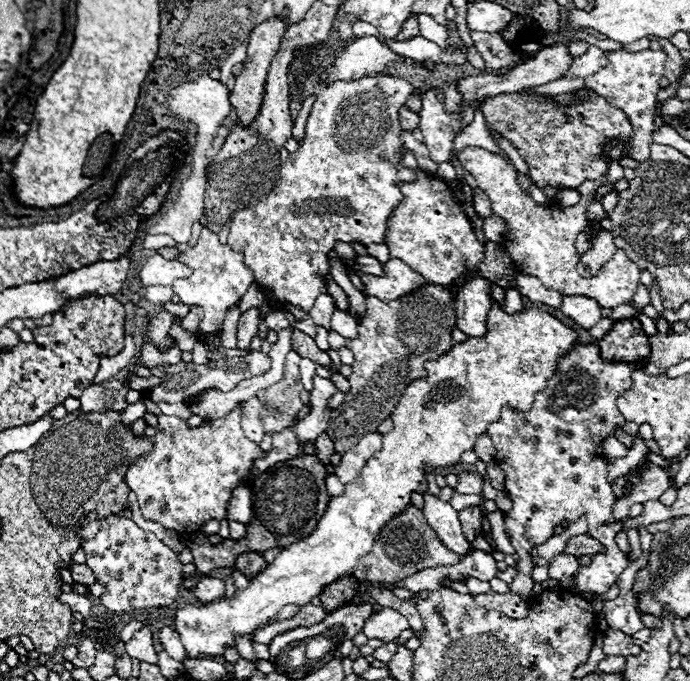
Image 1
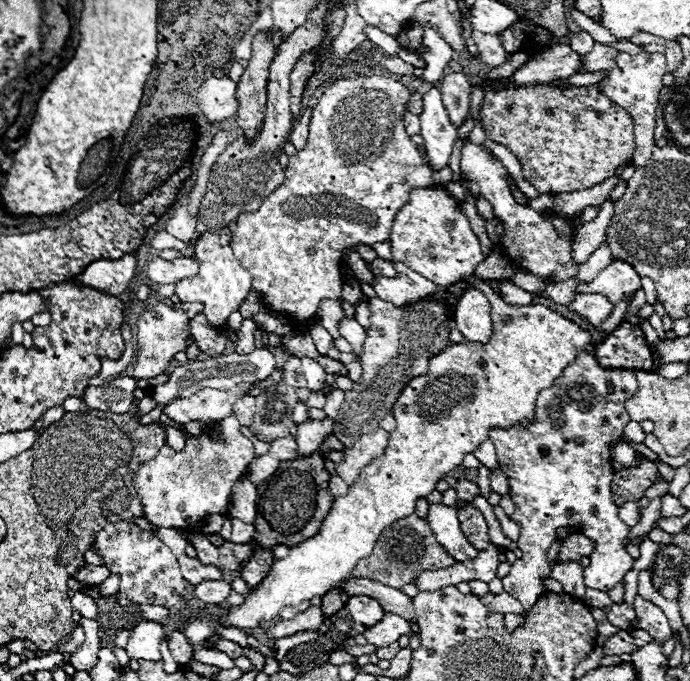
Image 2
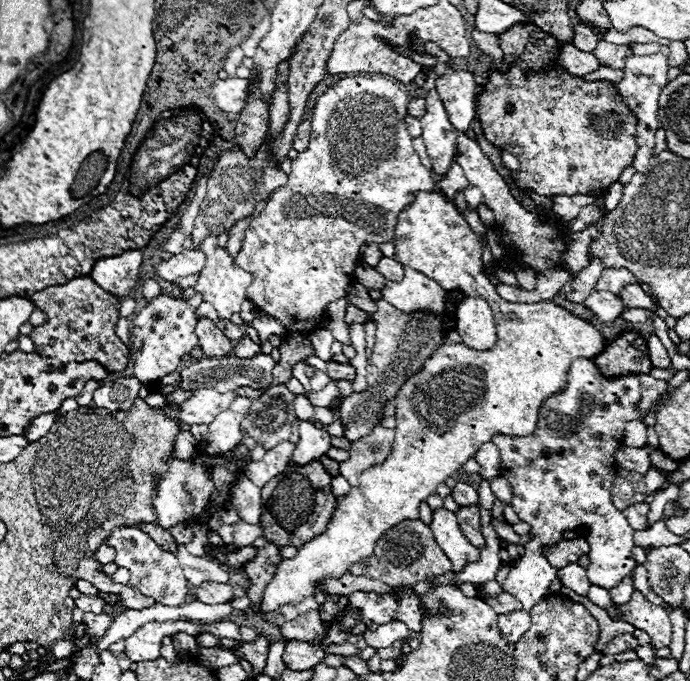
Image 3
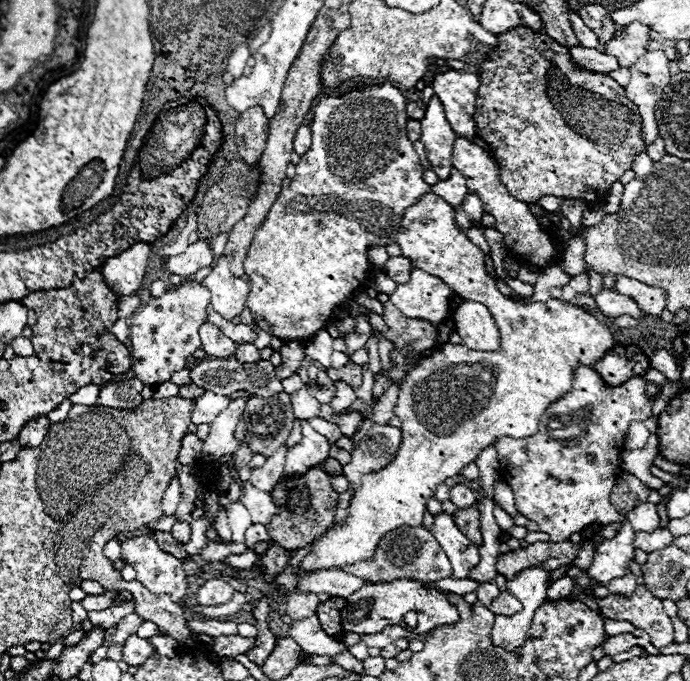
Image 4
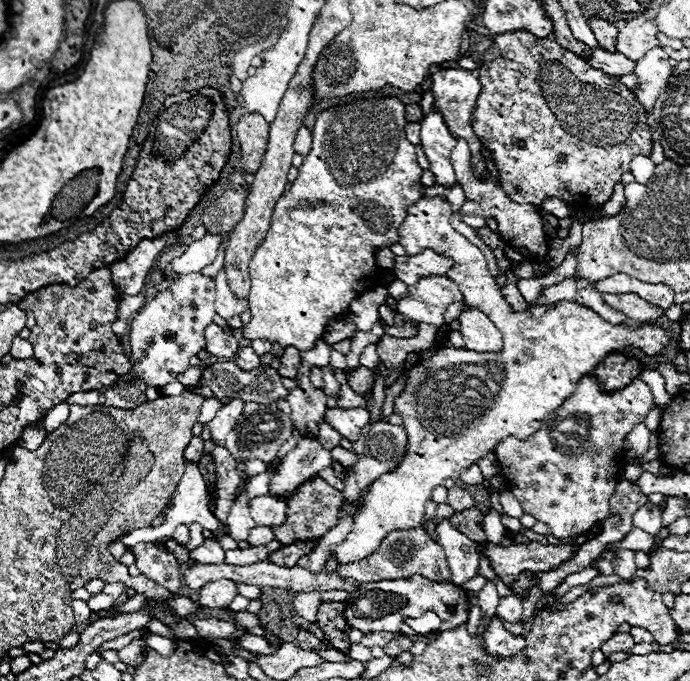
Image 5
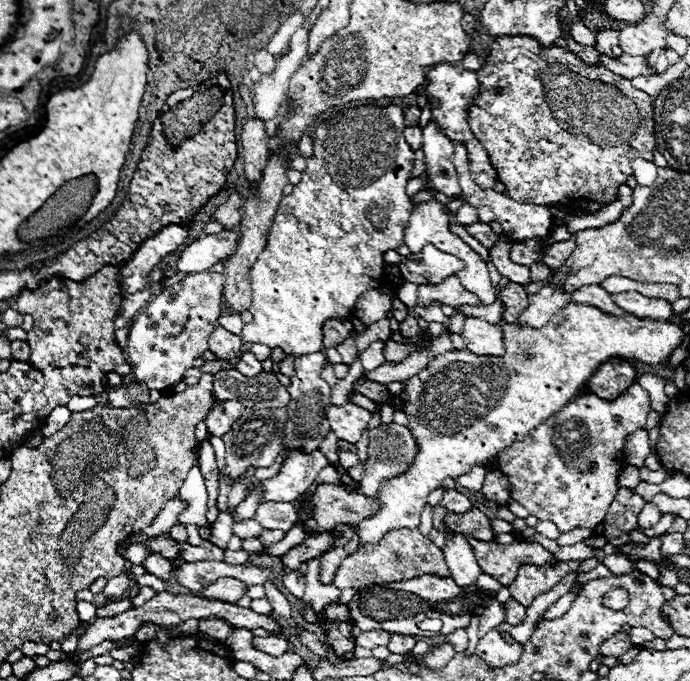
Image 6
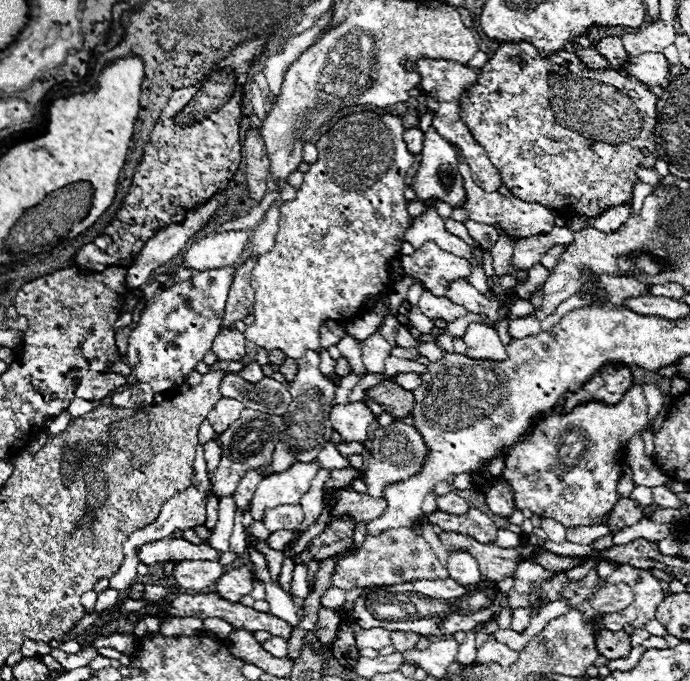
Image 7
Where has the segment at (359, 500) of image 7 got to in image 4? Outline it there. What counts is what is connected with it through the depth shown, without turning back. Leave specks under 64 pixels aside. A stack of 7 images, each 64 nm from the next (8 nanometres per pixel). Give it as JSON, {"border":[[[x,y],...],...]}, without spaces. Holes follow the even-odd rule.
{"border":[[[310,470],[310,474],[304,474],[302,478],[290,478],[290,482],[282,482],[282,486],[288,492],[286,508],[282,508],[278,518],[272,518],[266,528],[270,532],[270,538],[278,546],[288,550],[304,548],[334,524],[338,492],[334,492],[334,488],[330,486],[330,480],[324,470]]]}

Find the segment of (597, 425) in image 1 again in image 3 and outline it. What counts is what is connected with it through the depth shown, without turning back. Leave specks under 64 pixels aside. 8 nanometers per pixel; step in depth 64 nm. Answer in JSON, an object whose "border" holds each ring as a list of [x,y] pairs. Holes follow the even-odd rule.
{"border":[[[578,358],[574,366],[570,366],[568,374],[568,388],[562,394],[550,396],[544,406],[538,420],[538,430],[526,438],[510,438],[510,436],[496,436],[492,442],[500,450],[500,476],[504,476],[512,486],[512,508],[520,516],[520,520],[532,524],[532,534],[536,536],[534,542],[528,542],[524,548],[524,556],[516,566],[510,568],[508,578],[504,580],[502,588],[508,594],[514,594],[522,602],[522,610],[502,614],[498,616],[498,630],[506,638],[510,646],[514,646],[530,628],[530,612],[532,608],[542,602],[548,596],[548,586],[556,578],[556,568],[548,564],[548,560],[542,556],[540,548],[548,544],[558,544],[564,536],[564,532],[574,530],[578,526],[588,526],[588,542],[590,542],[590,562],[586,568],[588,580],[594,586],[602,586],[610,590],[616,586],[624,576],[630,576],[636,562],[632,558],[634,548],[634,530],[630,528],[626,516],[612,504],[610,500],[610,488],[616,478],[618,464],[614,460],[616,450],[622,446],[624,428],[630,420],[644,420],[646,414],[638,410],[640,402],[640,380],[638,376],[622,376],[614,380],[606,380],[600,370],[594,366],[592,360]]]}

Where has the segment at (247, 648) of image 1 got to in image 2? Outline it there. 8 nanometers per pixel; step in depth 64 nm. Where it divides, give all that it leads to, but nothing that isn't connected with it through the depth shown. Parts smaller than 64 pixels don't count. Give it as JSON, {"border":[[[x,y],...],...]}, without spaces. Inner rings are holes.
{"border":[[[220,626],[220,628],[216,628],[216,634],[220,634],[222,638],[226,638],[226,640],[230,640],[230,642],[240,644],[240,646],[248,646],[246,634],[244,634],[240,628],[234,628],[234,626]]]}

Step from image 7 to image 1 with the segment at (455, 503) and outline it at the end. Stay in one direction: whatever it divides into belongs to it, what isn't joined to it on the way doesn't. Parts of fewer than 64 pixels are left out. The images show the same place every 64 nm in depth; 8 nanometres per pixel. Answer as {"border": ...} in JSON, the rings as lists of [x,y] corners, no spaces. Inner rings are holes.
{"border":[[[478,472],[462,474],[462,476],[458,478],[456,492],[458,492],[458,494],[480,494],[480,492],[482,492],[482,478],[478,476]]]}

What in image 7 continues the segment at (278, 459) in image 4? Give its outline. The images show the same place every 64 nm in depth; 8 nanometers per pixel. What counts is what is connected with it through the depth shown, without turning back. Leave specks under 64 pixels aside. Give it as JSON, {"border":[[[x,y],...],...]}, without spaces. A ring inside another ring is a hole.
{"border":[[[250,504],[244,509],[237,510],[234,517],[234,530],[232,530],[232,538],[230,538],[230,552],[234,554],[244,554],[246,552],[246,534],[242,525],[242,517],[244,511],[250,511]]]}

